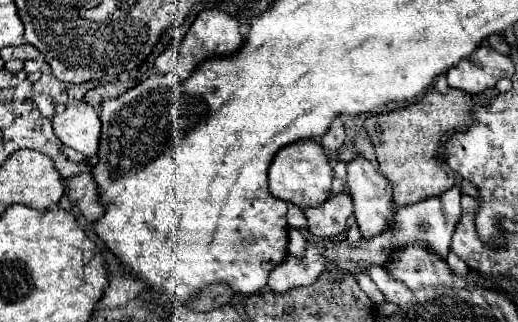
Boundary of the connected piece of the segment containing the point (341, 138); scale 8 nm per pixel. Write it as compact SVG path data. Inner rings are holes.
M339 118L333 120L329 132L325 136L319 138L321 146L327 150L327 152L335 152L339 150L343 144L345 144L345 128L343 128L343 122Z

